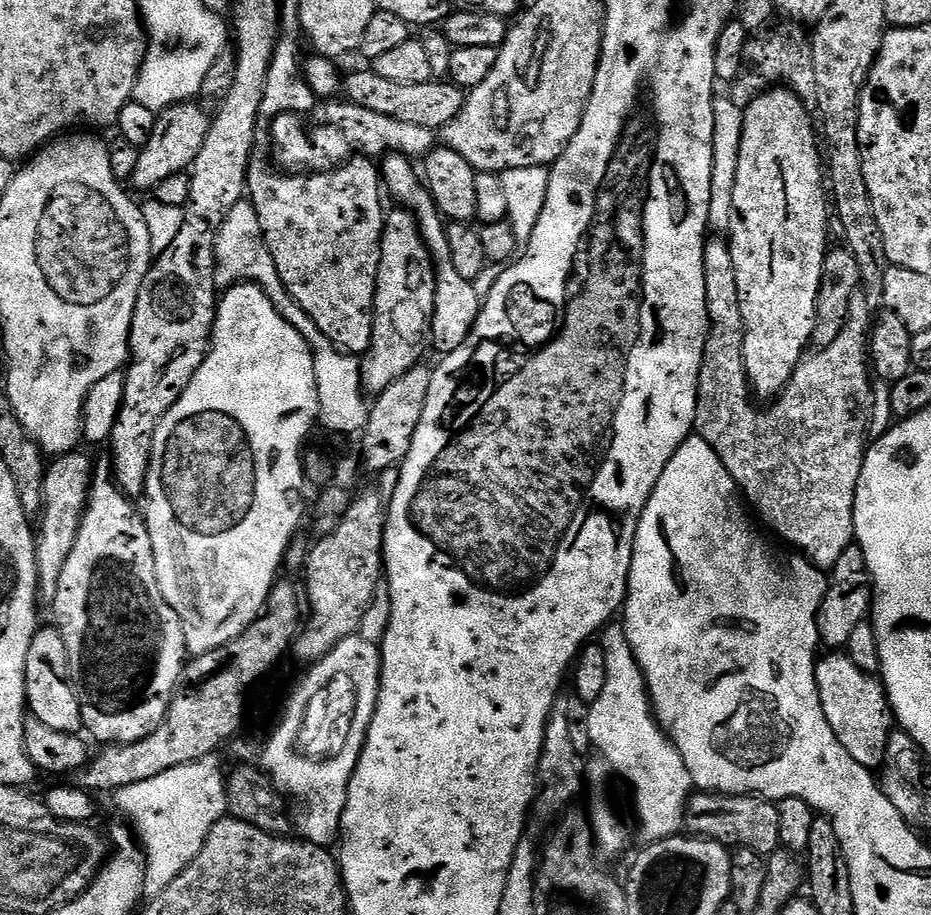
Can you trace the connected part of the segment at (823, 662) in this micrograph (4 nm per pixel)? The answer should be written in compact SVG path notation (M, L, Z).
M843 651L821 655L815 661L816 694L829 728L846 754L867 770L879 769L884 750L894 731L894 713L884 685L871 672L858 670Z

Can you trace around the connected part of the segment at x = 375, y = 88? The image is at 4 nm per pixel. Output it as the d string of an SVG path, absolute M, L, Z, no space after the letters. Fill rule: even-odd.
M365 70L365 72L352 72L349 76L345 75L342 80L342 92L343 95L348 95L345 97L349 104L357 104L366 110L374 110L378 114L386 114L386 118L394 118L403 124L439 130L445 128L460 113L466 96L451 82L436 83L390 82L378 75L377 72Z

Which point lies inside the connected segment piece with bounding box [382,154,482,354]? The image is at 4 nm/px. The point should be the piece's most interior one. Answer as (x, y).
(457, 307)

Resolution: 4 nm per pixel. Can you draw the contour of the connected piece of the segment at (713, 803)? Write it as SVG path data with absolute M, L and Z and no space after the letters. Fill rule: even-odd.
M701 791L689 795L684 809L683 827L693 836L718 840L725 846L740 844L745 849L767 854L781 847L777 805L763 798L729 796Z

